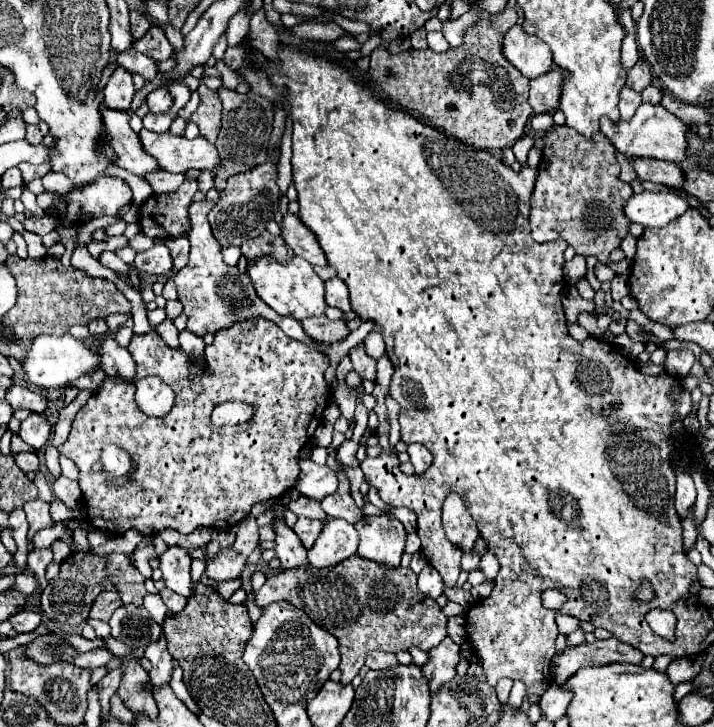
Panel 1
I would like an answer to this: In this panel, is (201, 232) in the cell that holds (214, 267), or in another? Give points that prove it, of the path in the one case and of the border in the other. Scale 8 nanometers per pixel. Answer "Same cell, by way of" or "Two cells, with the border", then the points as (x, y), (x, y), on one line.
Same cell, by way of (209, 250)

